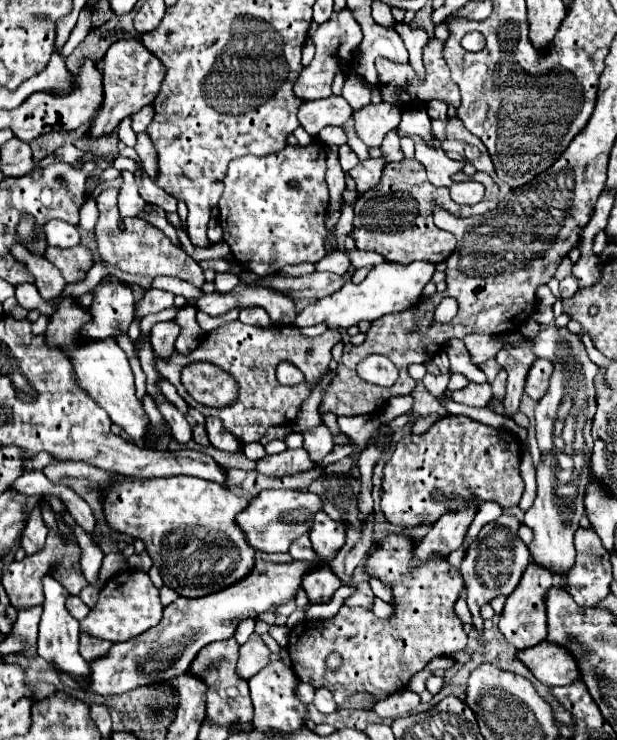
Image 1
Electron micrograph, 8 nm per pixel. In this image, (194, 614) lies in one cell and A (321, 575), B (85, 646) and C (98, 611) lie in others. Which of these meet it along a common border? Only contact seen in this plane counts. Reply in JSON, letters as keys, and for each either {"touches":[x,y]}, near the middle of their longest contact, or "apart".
{"A":{"touches":[308,571]},"B":{"touches":[102,655]},"C":{"touches":[144,631]}}

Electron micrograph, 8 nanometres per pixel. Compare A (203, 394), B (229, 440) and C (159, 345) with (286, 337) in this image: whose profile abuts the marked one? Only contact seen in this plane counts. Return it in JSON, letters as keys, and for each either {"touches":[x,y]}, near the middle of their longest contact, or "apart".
{"A":{"touches":[218,366]},"B":{"touches":[225,428]},"C":{"touches":[163,357]}}

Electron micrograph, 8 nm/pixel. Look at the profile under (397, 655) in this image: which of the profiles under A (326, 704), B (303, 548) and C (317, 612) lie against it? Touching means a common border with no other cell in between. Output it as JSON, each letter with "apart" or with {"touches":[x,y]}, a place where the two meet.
{"A":{"touches":[331,693]},"B":"apart","C":{"touches":[326,618]}}

